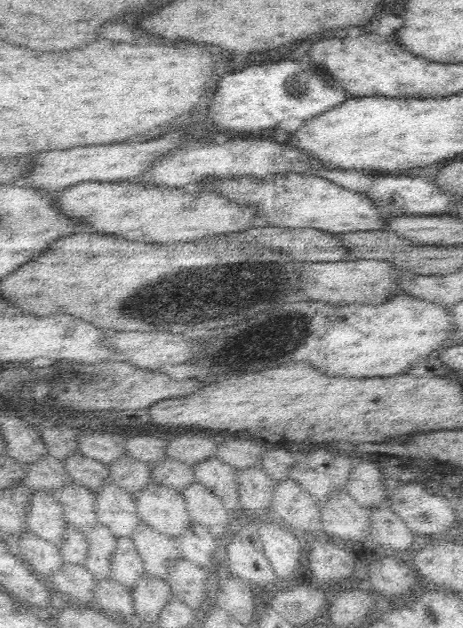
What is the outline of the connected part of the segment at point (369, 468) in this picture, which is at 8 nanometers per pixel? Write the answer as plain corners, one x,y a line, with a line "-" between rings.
368,460
354,463
345,489
366,510
382,505
388,496
378,464

